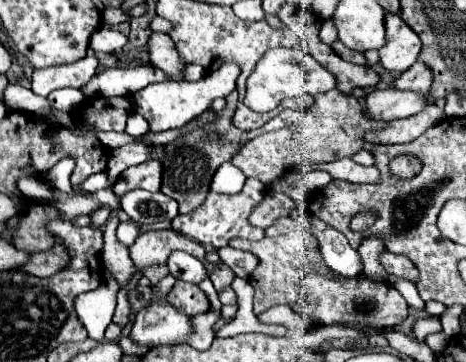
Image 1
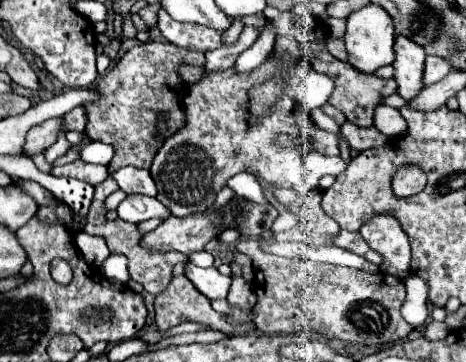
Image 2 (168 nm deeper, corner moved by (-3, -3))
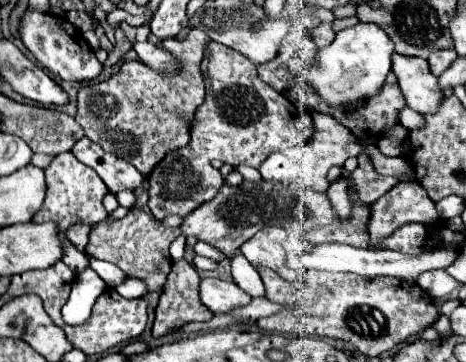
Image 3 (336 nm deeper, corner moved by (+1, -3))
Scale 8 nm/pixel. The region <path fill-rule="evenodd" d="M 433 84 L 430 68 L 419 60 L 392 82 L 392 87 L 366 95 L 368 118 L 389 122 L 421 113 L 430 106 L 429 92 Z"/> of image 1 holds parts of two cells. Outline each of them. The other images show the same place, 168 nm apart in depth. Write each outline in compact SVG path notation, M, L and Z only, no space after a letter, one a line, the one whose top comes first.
M419 60L407 71L400 74L399 78L392 82L392 88L417 92L430 91L433 84L433 74L430 68Z
M387 88L366 95L368 118L377 122L389 122L421 113L430 106L429 92L417 92Z

